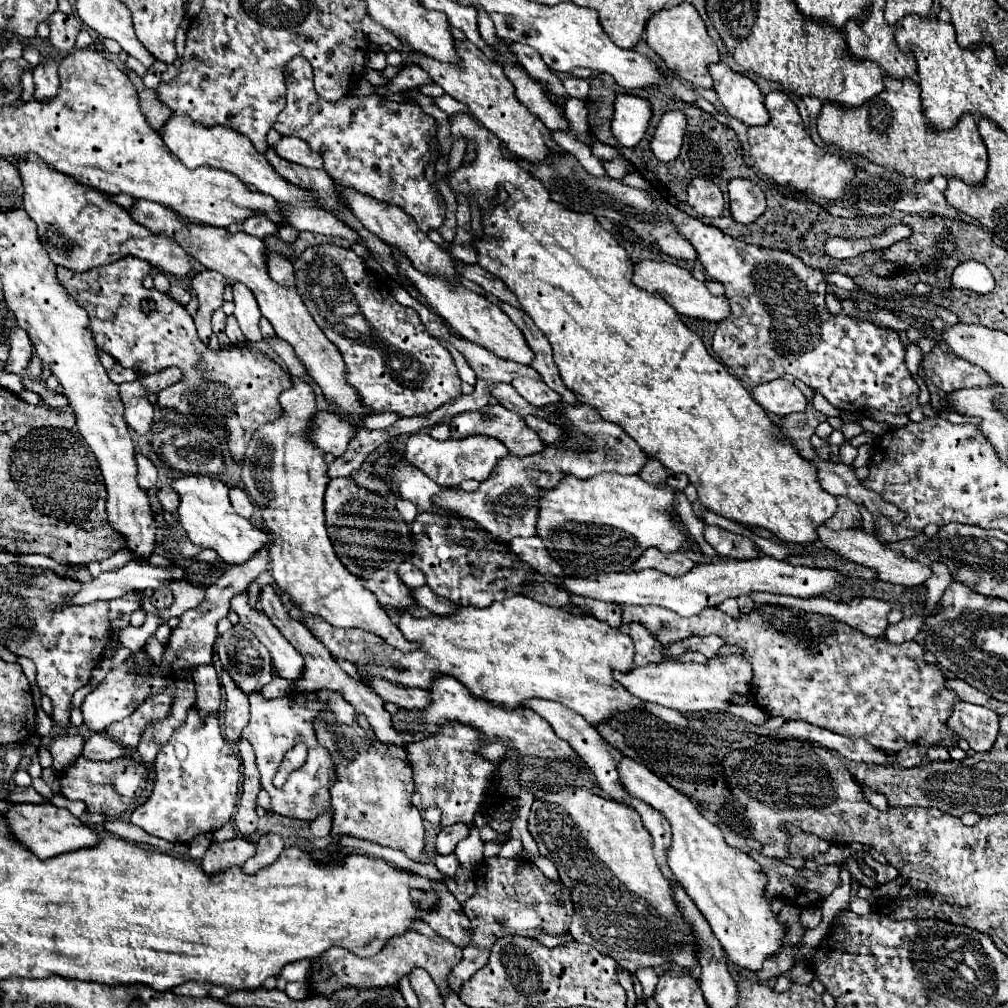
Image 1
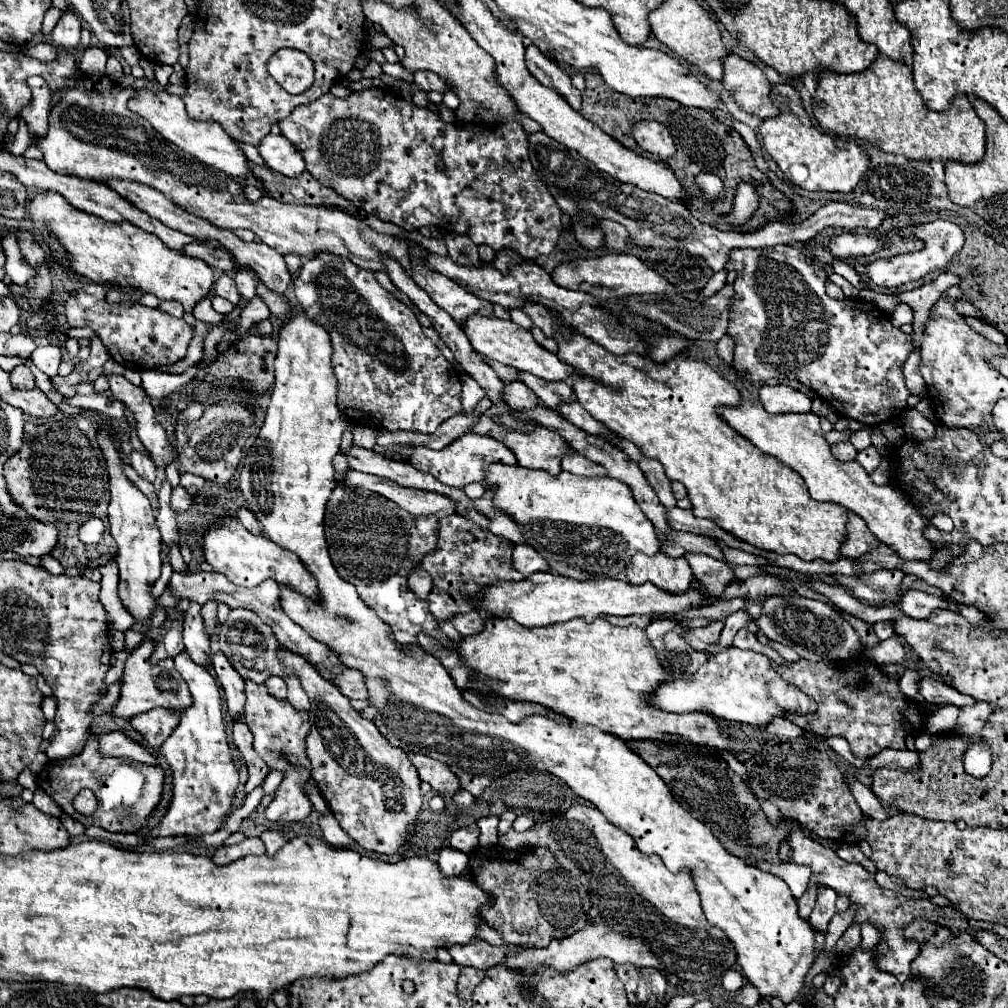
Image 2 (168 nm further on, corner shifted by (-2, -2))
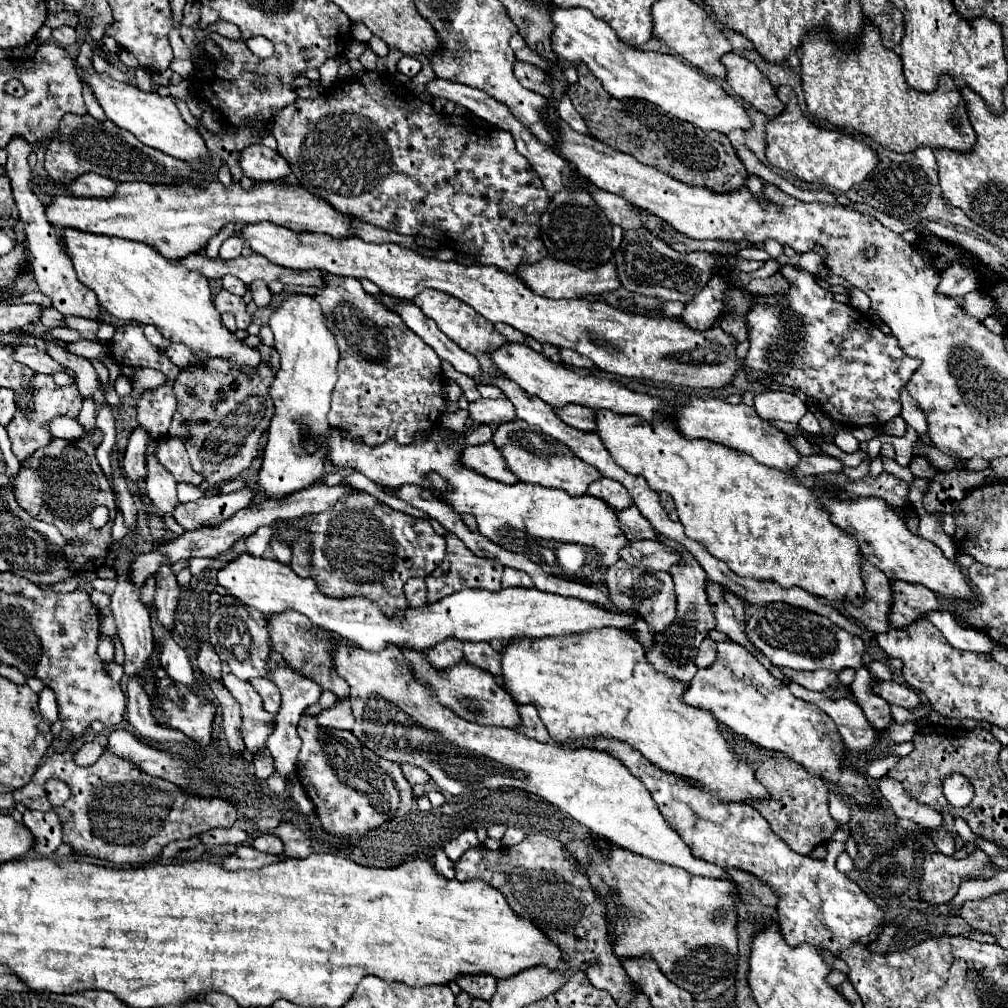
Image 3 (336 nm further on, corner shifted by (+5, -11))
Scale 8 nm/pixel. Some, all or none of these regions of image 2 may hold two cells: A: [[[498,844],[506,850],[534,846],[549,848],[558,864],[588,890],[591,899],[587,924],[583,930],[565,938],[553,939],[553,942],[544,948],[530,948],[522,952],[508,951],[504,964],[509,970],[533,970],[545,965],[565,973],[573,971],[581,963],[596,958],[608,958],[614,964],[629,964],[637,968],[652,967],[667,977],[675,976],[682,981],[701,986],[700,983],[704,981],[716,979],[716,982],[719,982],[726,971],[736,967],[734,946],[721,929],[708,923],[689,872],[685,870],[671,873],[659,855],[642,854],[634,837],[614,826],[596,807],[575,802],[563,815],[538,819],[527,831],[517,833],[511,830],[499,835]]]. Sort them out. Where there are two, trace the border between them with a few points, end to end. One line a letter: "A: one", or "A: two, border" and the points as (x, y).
A: one

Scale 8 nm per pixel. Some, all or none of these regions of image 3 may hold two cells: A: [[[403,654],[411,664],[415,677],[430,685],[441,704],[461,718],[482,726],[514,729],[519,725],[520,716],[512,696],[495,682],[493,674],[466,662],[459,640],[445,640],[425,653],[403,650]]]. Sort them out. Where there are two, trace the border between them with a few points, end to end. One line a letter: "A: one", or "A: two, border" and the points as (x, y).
A: two, border (424, 653), (428, 663), (436, 670), (446, 670), (464, 660)

